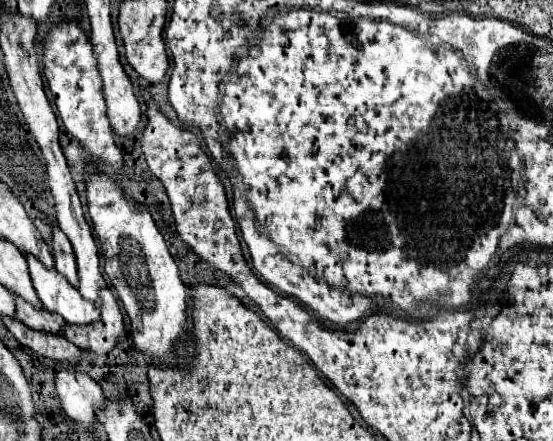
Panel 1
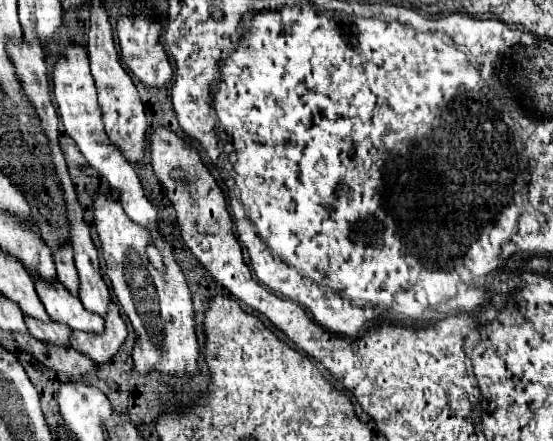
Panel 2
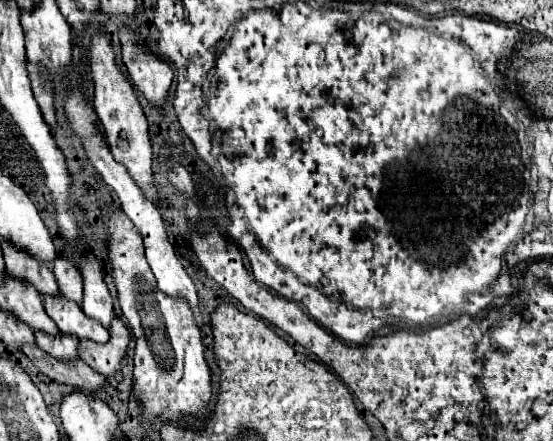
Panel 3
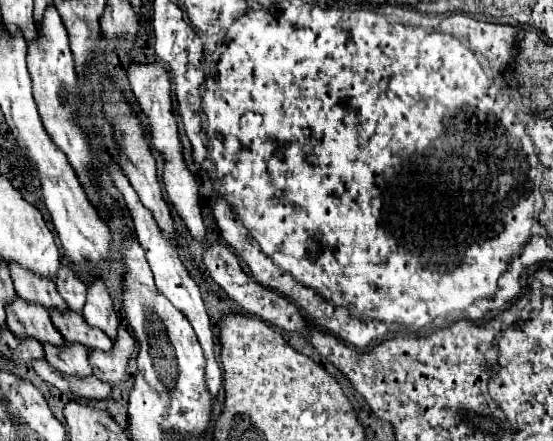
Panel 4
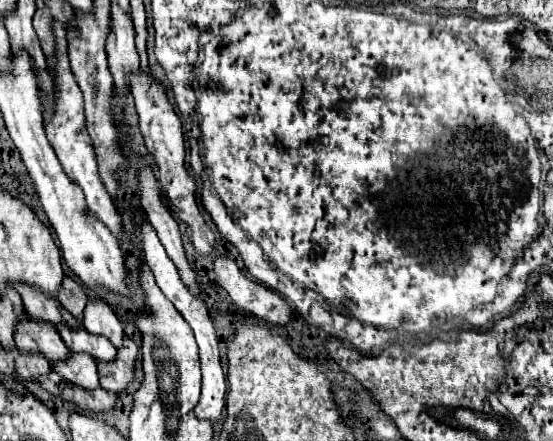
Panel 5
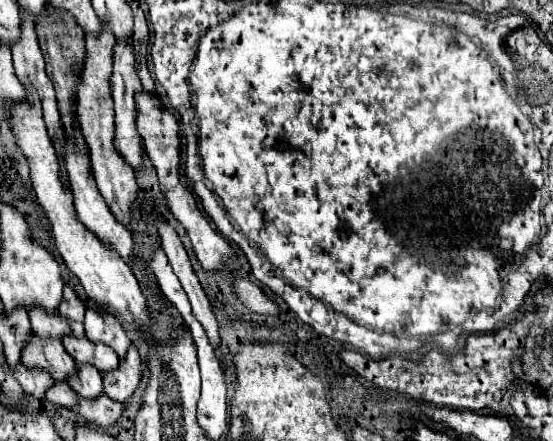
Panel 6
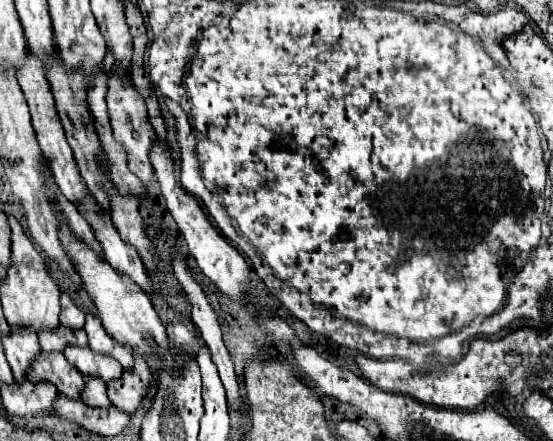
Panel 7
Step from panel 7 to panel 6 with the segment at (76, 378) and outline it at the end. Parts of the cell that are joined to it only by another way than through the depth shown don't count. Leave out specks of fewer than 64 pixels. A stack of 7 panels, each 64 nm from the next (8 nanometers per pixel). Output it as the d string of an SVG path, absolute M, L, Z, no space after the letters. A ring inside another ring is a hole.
M36 334L22 348L22 362L30 368L48 368L52 378L60 382L66 382L68 374L76 370L76 362L64 350L60 338L40 338Z

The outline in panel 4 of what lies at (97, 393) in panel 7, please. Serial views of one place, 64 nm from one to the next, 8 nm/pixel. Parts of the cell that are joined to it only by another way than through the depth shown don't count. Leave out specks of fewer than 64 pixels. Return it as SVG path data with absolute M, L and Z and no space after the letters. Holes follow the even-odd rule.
M42 344L46 360L52 364L52 368L72 374L72 376L90 376L92 368L88 364L88 348L82 344L64 344L62 348L52 344Z

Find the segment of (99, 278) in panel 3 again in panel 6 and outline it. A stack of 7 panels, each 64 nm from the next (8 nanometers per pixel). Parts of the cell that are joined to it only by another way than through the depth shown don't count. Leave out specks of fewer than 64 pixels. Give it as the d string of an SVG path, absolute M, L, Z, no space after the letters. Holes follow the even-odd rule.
M88 308L84 328L86 328L86 336L90 340L98 340L98 342L108 344L120 358L124 356L124 352L128 352L130 340L126 336L126 332L122 330L120 322L112 314L106 316L100 310Z

